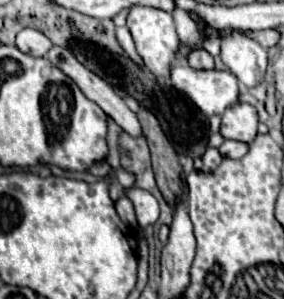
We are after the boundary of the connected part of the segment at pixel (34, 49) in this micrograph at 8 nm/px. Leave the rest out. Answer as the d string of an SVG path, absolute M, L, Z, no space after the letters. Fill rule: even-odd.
M22 29L22 31L16 35L16 47L18 47L22 53L34 55L34 57L44 57L46 51L52 47L52 43L50 43L50 39L46 39L46 35L42 35L40 31Z

